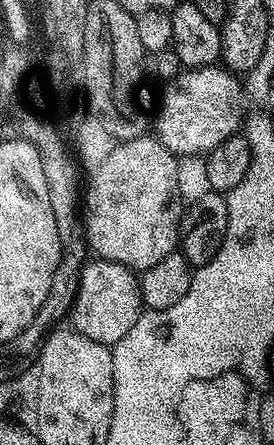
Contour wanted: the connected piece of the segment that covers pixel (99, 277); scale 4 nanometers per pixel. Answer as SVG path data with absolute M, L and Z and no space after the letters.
M96 258L80 274L80 287L72 298L70 326L82 336L90 340L98 340L98 344L111 348L118 340L122 340L122 336L126 336L126 332L130 332L130 328L134 328L134 320L138 320L141 312L140 284L137 275L127 266L108 262L104 258Z

